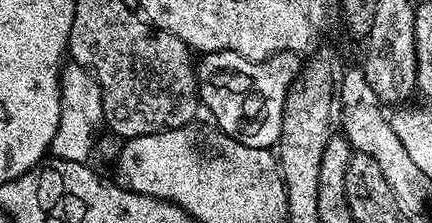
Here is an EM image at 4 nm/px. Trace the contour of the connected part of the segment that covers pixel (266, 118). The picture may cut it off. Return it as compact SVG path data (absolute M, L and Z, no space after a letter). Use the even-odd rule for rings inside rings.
M207 52L195 64L197 95L224 135L243 146L272 149L281 136L283 106L302 63L296 52L277 52L265 60L248 60L234 52Z

